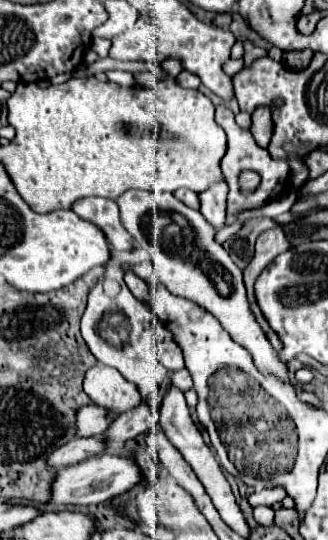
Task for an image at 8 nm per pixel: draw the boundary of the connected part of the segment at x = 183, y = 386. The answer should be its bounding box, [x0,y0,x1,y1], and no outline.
[171,369,193,391]

